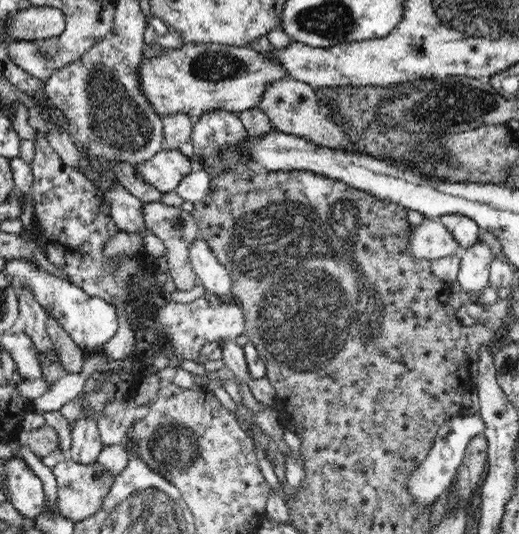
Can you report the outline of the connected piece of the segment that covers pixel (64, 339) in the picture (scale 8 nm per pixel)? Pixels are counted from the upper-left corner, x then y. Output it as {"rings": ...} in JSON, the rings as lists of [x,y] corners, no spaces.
{"rings":[[[49,312],[45,313],[47,317],[46,333],[48,333],[50,340],[52,340],[56,353],[60,357],[62,367],[66,368],[69,373],[80,373],[82,371],[85,351],[74,343],[66,330],[59,326],[52,314],[49,314]]]}

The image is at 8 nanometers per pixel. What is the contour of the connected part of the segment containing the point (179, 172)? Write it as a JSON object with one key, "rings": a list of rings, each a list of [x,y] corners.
{"rings":[[[162,149],[150,160],[137,164],[137,178],[158,188],[160,192],[172,192],[184,176],[190,174],[196,166],[192,159],[178,149]]]}

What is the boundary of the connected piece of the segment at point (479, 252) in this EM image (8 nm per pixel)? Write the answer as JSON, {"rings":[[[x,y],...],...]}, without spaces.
{"rings":[[[478,239],[466,250],[459,251],[459,256],[457,281],[466,292],[476,295],[489,284],[489,268],[493,258],[490,246]]]}

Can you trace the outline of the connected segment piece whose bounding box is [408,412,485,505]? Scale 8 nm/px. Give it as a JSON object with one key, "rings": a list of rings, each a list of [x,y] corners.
{"rings":[[[480,412],[473,415],[458,415],[448,418],[438,429],[436,438],[432,448],[428,450],[424,462],[412,470],[410,478],[408,478],[408,491],[412,493],[412,499],[420,505],[431,505],[438,496],[446,490],[454,480],[459,466],[463,462],[466,447],[472,436],[484,433],[484,419],[480,416]]]}

